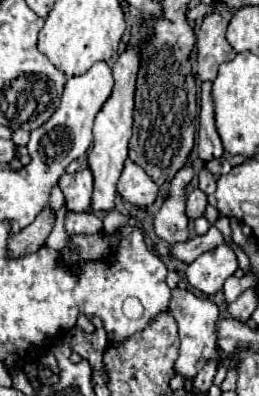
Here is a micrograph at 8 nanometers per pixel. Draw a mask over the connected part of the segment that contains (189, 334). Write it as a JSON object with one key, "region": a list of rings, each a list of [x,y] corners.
{"region":[[[175,289],[173,297],[171,297],[169,313],[175,317],[175,321],[179,325],[179,337],[181,337],[181,349],[179,349],[179,359],[175,361],[175,369],[177,369],[177,373],[185,375],[187,379],[193,379],[203,369],[205,361],[209,361],[209,357],[213,357],[213,353],[217,353],[215,321],[217,321],[219,309],[215,303],[211,303],[205,297],[197,297],[189,291]]]}

